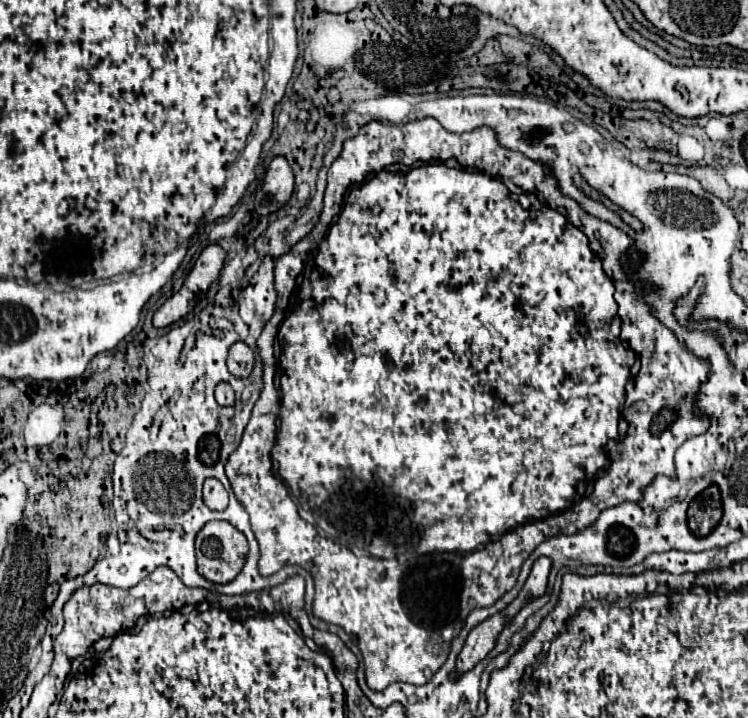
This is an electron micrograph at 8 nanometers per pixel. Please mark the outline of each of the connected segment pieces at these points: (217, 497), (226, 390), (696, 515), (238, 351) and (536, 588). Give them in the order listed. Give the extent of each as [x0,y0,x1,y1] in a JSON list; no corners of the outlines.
[[203,478,227,510],[215,382,235,406],[687,484,723,536],[227,342,255,378],[525,556,551,598]]

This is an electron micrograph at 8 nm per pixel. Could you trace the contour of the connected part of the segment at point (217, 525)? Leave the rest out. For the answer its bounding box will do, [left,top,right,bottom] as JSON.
[195,522,249,584]

